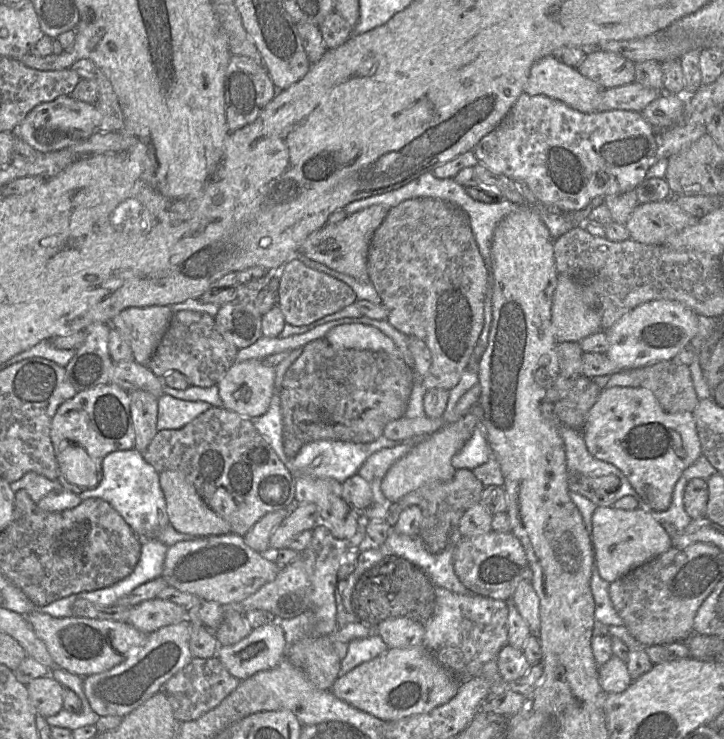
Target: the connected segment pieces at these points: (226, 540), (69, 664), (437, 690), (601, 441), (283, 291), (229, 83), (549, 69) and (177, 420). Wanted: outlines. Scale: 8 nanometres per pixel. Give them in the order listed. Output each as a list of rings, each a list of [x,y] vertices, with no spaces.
[[[233,533],[198,537],[193,540],[180,541],[168,547],[161,577],[168,586],[193,594],[203,601],[214,601],[223,606],[232,606],[239,604],[276,578],[281,567],[272,560],[271,552],[269,553],[270,556],[253,550],[244,542],[243,536]]]
[[[38,611],[25,617],[36,636],[44,642],[56,667],[81,678],[105,672],[120,664],[148,635],[128,622],[80,617],[55,618]]]
[[[423,645],[388,649],[338,677],[330,691],[349,705],[382,721],[395,721],[424,714],[449,702],[461,681],[442,666]]]
[[[645,388],[603,389],[589,410],[581,431],[589,453],[617,467],[641,499],[656,511],[665,511],[683,471],[701,455],[693,412],[669,414]]]
[[[298,256],[290,258],[277,274],[277,305],[285,322],[293,326],[304,326],[333,314],[356,302],[357,297],[351,287],[323,272],[307,267]]]
[[[231,54],[224,79],[225,114],[229,132],[255,121],[274,95],[275,85],[262,63],[246,56]]]
[[[550,55],[541,58],[531,67],[524,93],[545,95],[561,101],[577,111],[593,113],[598,112],[602,90],[603,88],[598,83],[584,77],[577,68],[570,67]]]
[[[164,393],[158,399],[157,430],[180,429],[211,407],[209,403],[204,401],[180,400]]]

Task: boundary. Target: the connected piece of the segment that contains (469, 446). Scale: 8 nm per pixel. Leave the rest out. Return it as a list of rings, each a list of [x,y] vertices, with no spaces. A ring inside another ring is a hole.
[[[483,425],[483,428],[475,428],[471,438],[465,443],[463,448],[453,456],[451,464],[455,470],[473,470],[489,461],[491,457],[492,451],[487,442],[486,430]]]

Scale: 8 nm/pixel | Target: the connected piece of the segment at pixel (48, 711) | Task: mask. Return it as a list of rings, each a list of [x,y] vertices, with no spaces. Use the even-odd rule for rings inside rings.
[[[45,675],[26,685],[30,703],[36,714],[46,718],[63,709],[64,686]]]

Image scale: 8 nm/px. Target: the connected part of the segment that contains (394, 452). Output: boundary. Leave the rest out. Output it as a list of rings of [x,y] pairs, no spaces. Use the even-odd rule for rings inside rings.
[[[409,438],[400,445],[385,448],[375,452],[363,463],[357,474],[364,478],[370,485],[373,504],[390,505],[391,502],[381,490],[381,483],[390,467],[400,458],[405,456],[421,438]]]

